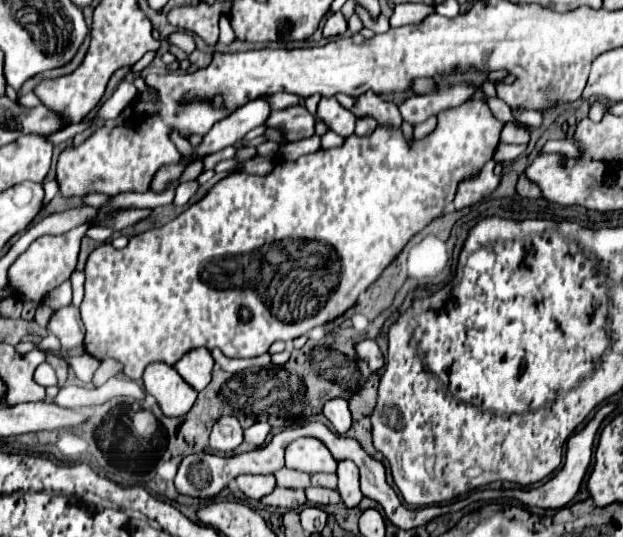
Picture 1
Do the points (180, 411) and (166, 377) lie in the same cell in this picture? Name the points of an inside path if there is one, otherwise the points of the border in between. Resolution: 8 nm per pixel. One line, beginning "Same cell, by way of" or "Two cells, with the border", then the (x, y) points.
Same cell, by way of (165, 395)

